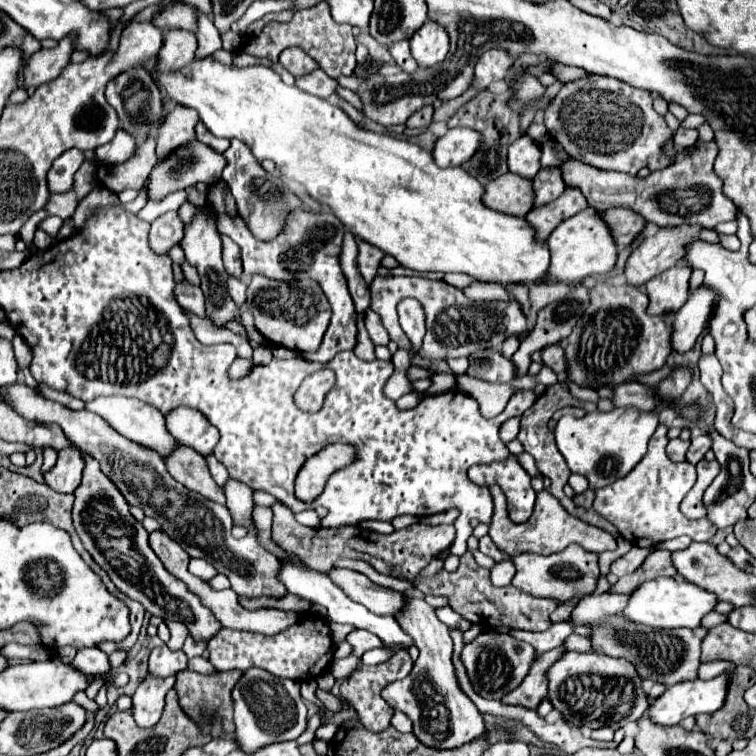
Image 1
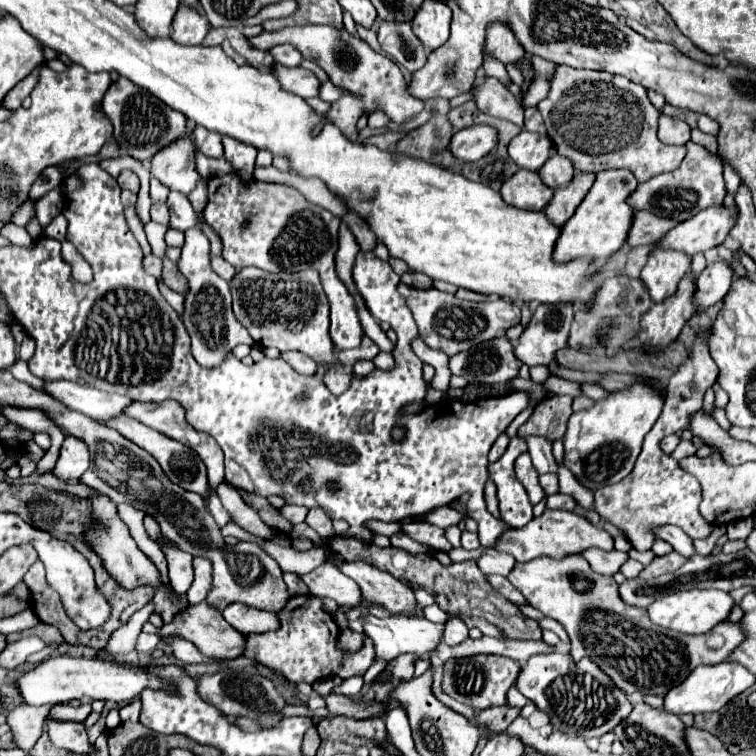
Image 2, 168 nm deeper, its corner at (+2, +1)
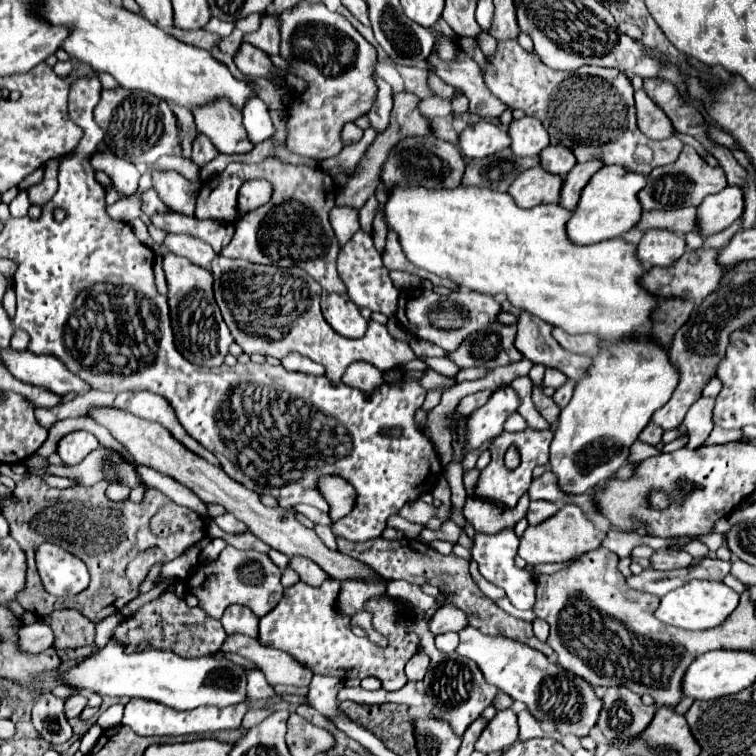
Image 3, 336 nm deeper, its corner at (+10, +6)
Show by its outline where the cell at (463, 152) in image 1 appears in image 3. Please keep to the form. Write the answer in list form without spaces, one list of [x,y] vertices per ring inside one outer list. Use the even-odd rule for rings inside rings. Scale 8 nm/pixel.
[[[486,120],[466,126],[466,130],[460,134],[460,150],[468,158],[486,158],[508,146],[508,132]]]

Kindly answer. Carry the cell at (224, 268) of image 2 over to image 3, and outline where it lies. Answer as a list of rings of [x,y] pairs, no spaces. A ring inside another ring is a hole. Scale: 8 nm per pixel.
[[[166,234],[164,238],[164,248],[172,254],[180,254],[184,258],[188,258],[190,262],[208,268],[212,258],[216,256],[216,252],[202,240],[188,236],[188,234]]]

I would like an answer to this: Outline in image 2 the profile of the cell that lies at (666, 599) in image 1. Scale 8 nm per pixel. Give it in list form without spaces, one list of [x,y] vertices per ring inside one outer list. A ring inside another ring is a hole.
[[[688,589],[688,591],[678,591],[672,595],[662,595],[658,597],[648,609],[648,617],[652,623],[666,627],[666,629],[674,629],[674,631],[682,631],[682,633],[706,633],[710,631],[716,623],[724,621],[732,609],[734,601],[728,593],[724,591],[716,591],[716,589]]]

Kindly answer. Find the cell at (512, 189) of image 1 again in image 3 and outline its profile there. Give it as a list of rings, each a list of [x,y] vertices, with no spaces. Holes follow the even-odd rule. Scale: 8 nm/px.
[[[534,166],[514,180],[508,194],[520,208],[534,208],[538,204],[556,204],[560,202],[562,184],[564,184],[562,176],[550,174],[542,166]]]

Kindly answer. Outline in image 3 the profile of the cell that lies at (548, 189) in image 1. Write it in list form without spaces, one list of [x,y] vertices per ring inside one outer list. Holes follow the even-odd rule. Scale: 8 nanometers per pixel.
[[[546,146],[540,152],[540,164],[544,170],[552,172],[552,174],[562,174],[566,176],[574,164],[576,164],[576,156],[570,148],[566,146]]]

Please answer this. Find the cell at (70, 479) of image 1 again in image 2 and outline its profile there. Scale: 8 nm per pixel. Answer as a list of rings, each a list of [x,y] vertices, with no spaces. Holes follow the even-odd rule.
[[[66,437],[60,447],[60,457],[52,469],[52,475],[60,481],[80,479],[88,469],[90,455],[86,445],[76,437]]]

